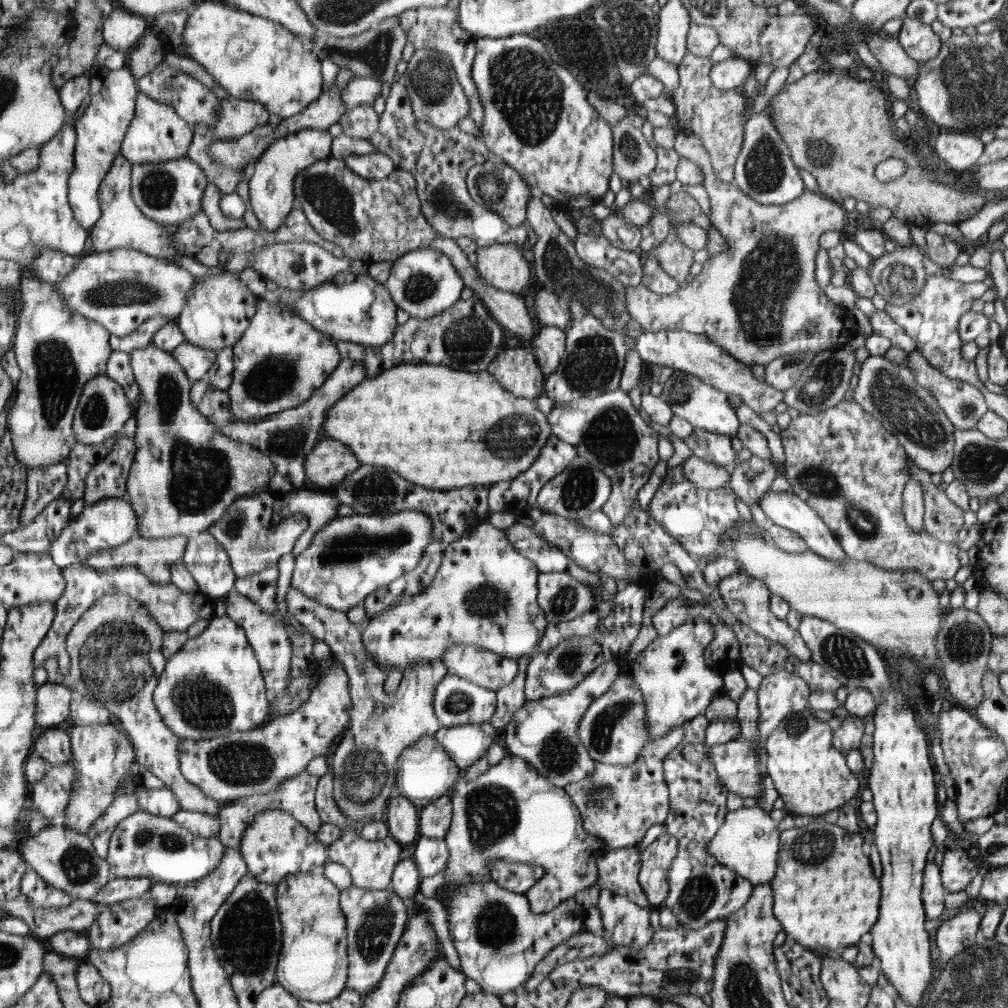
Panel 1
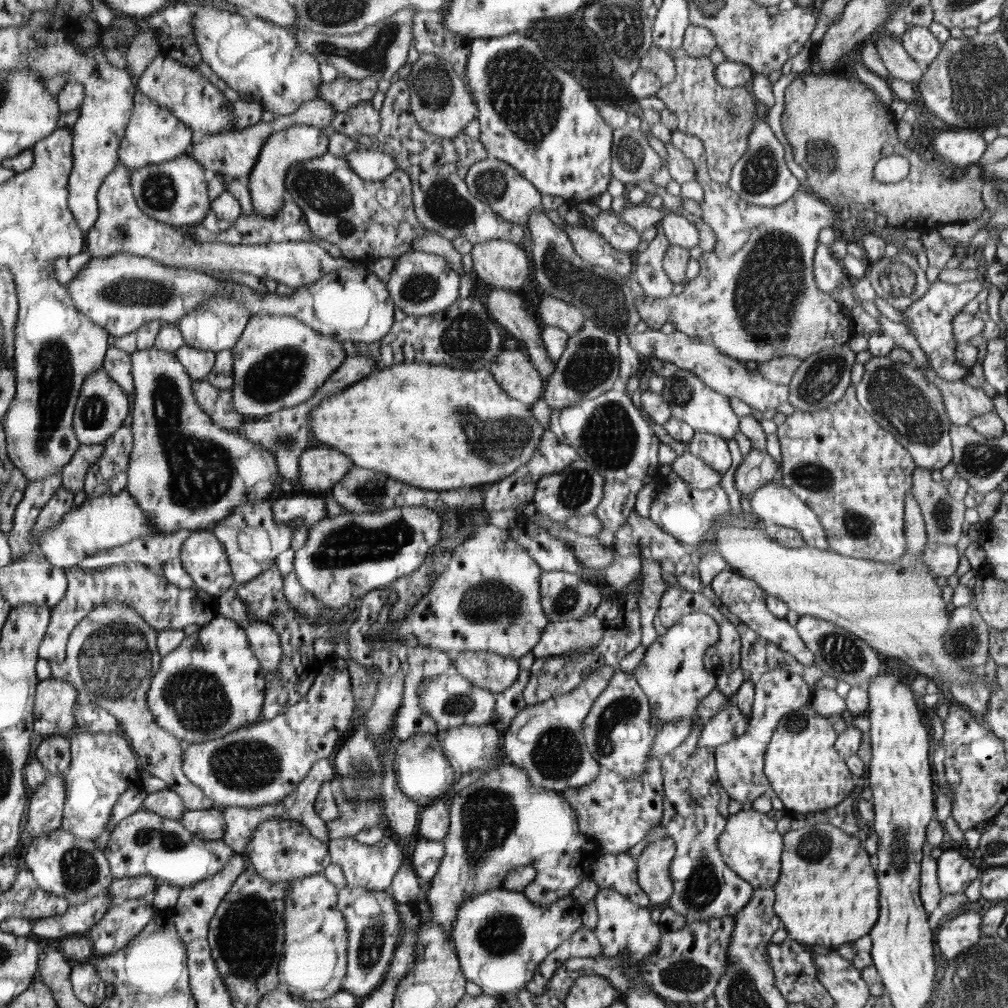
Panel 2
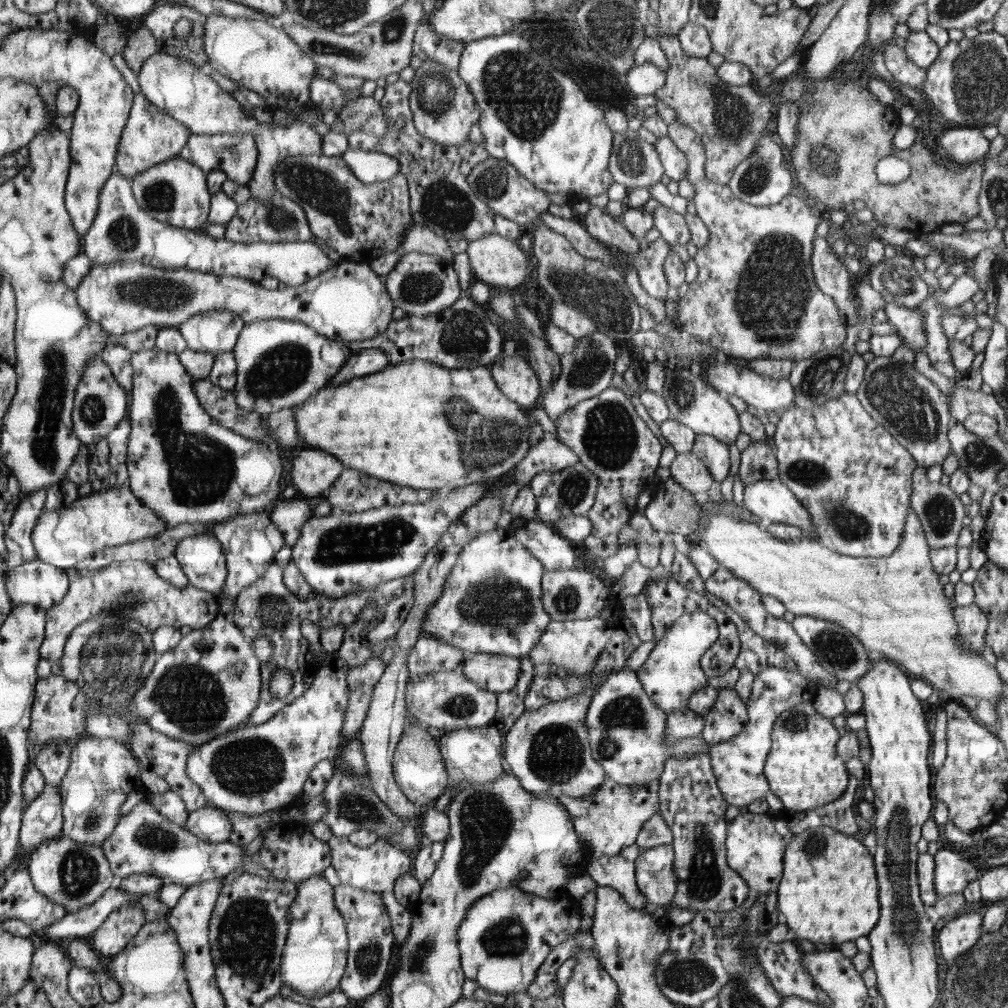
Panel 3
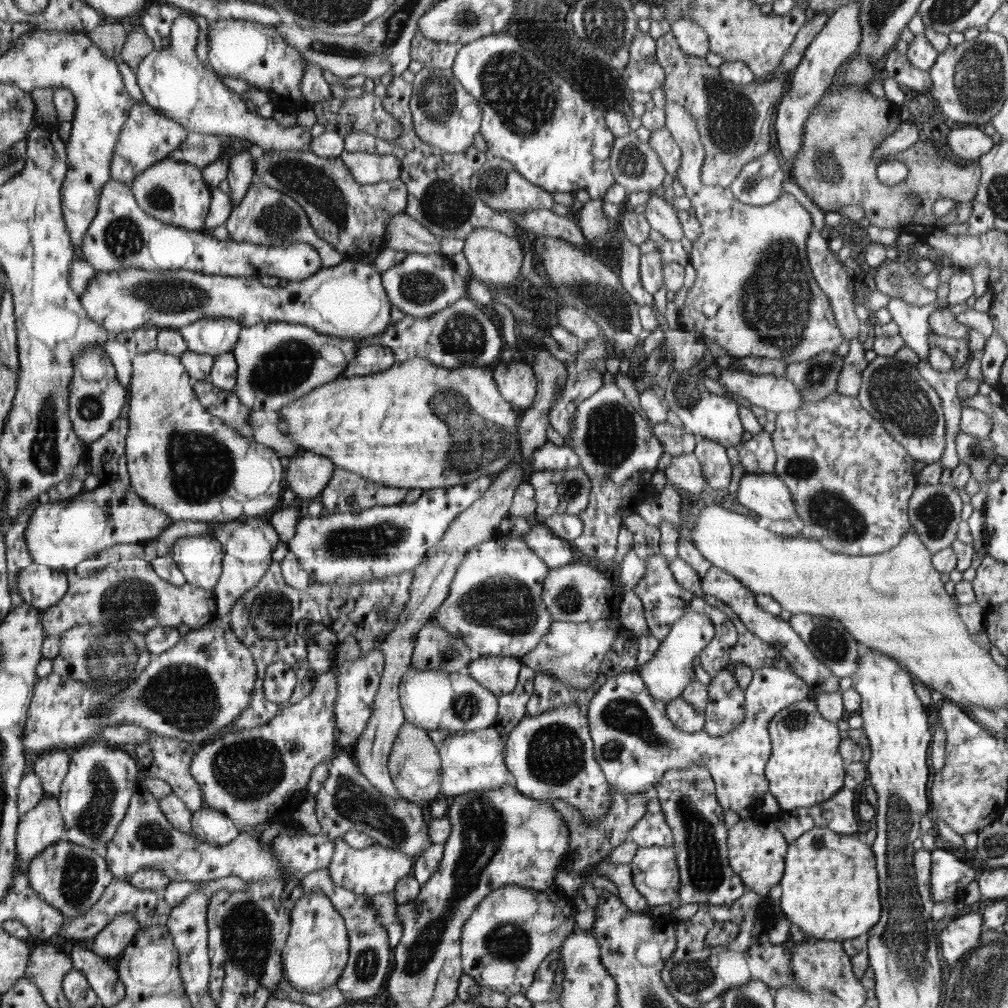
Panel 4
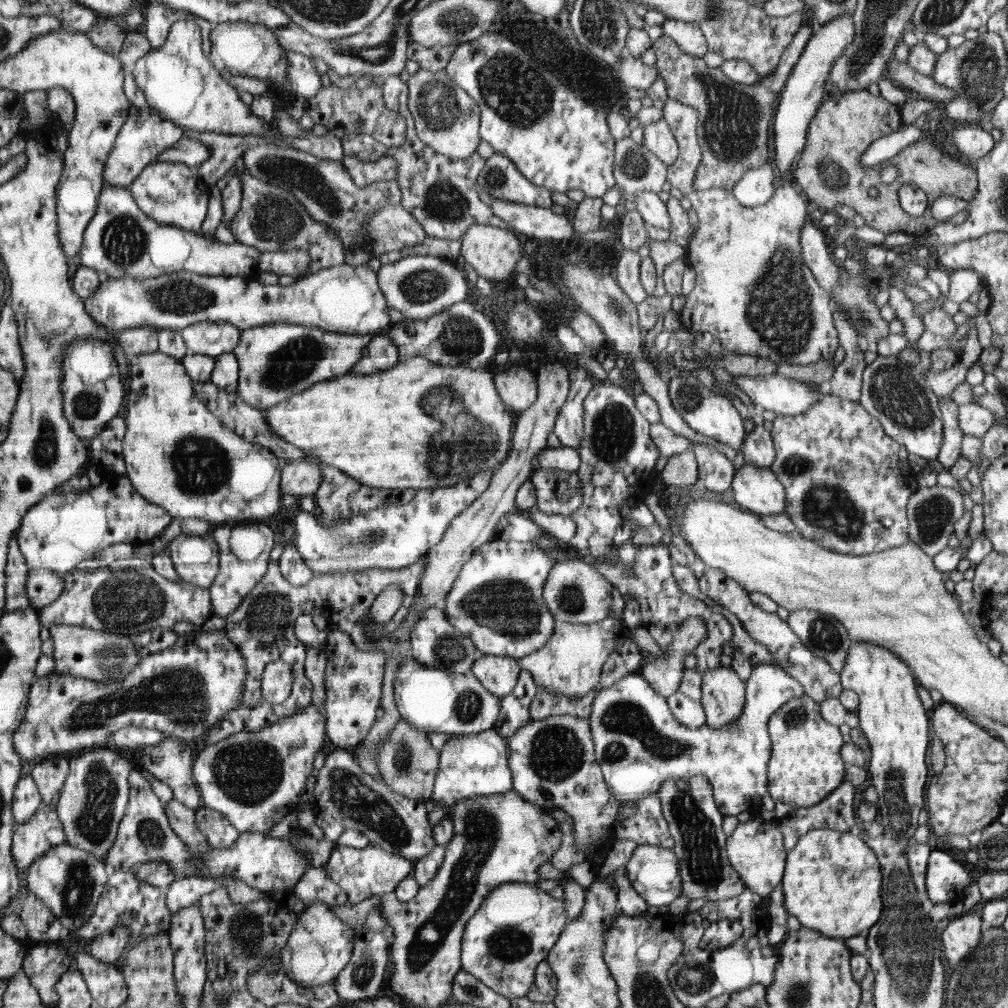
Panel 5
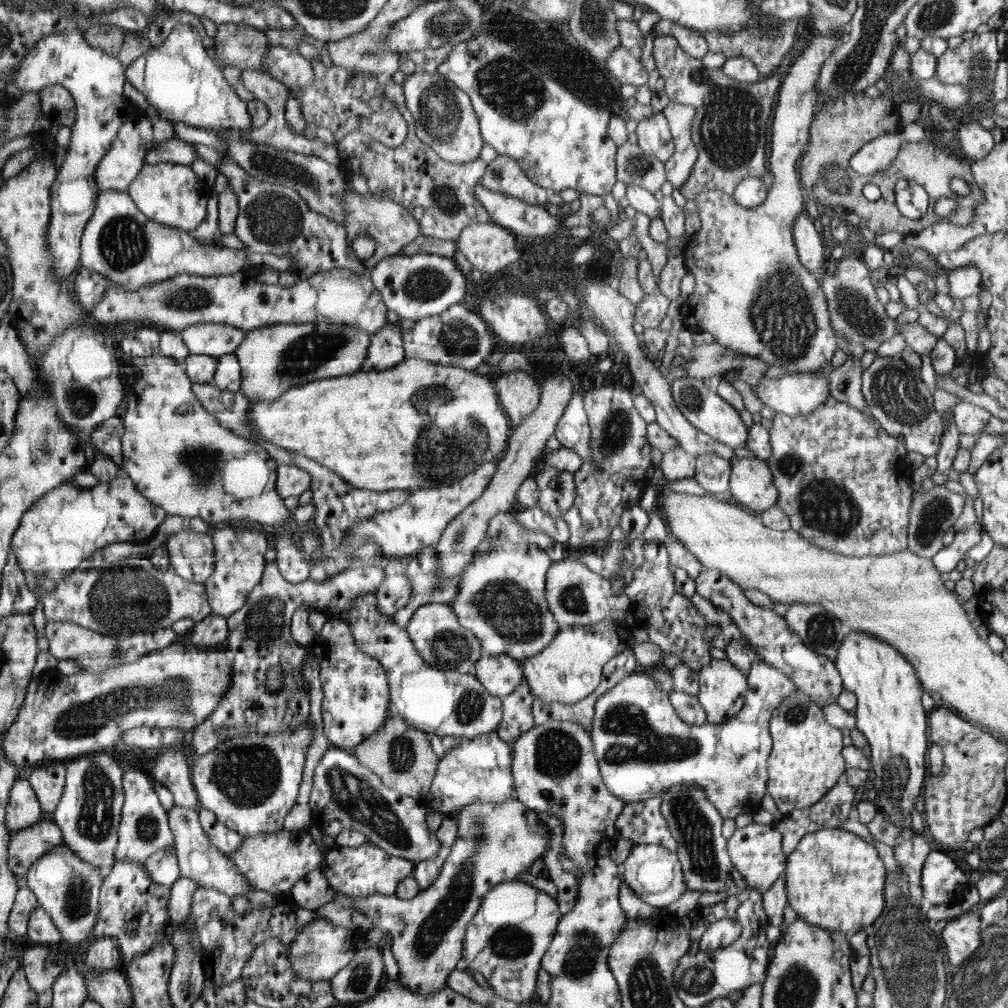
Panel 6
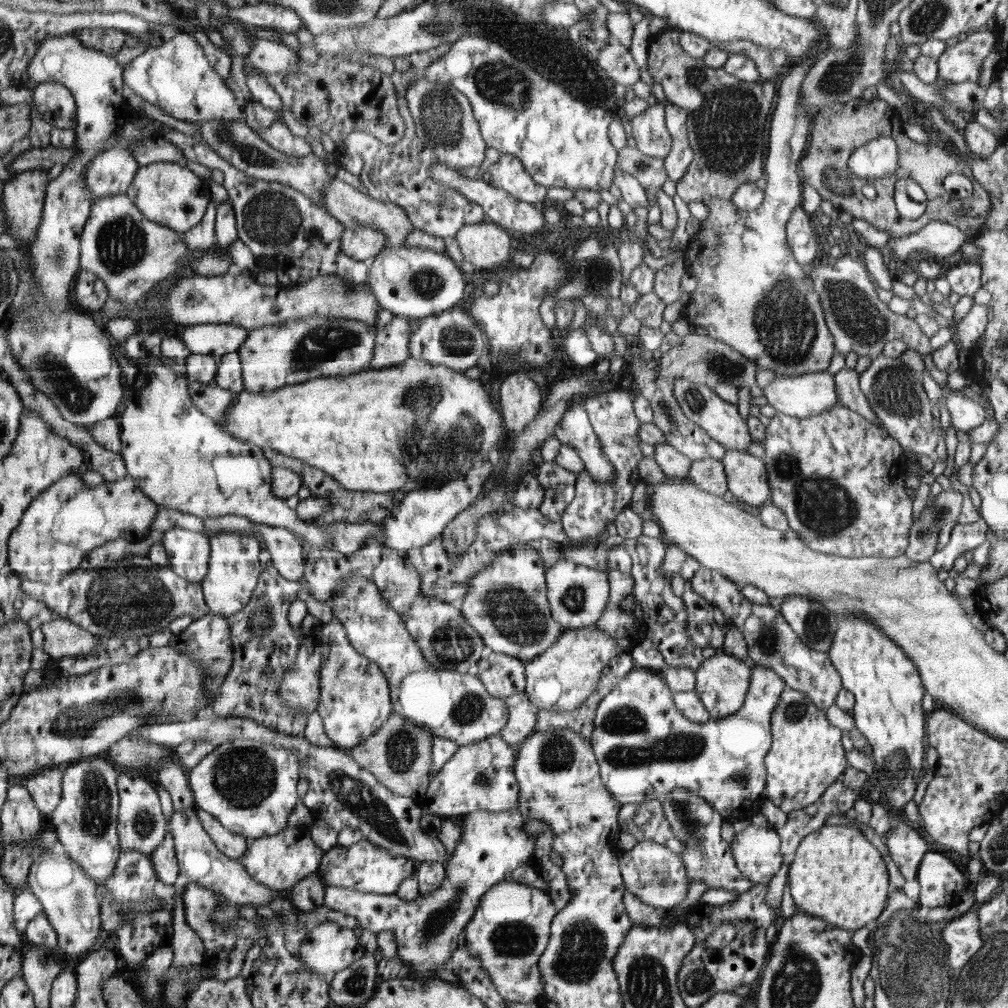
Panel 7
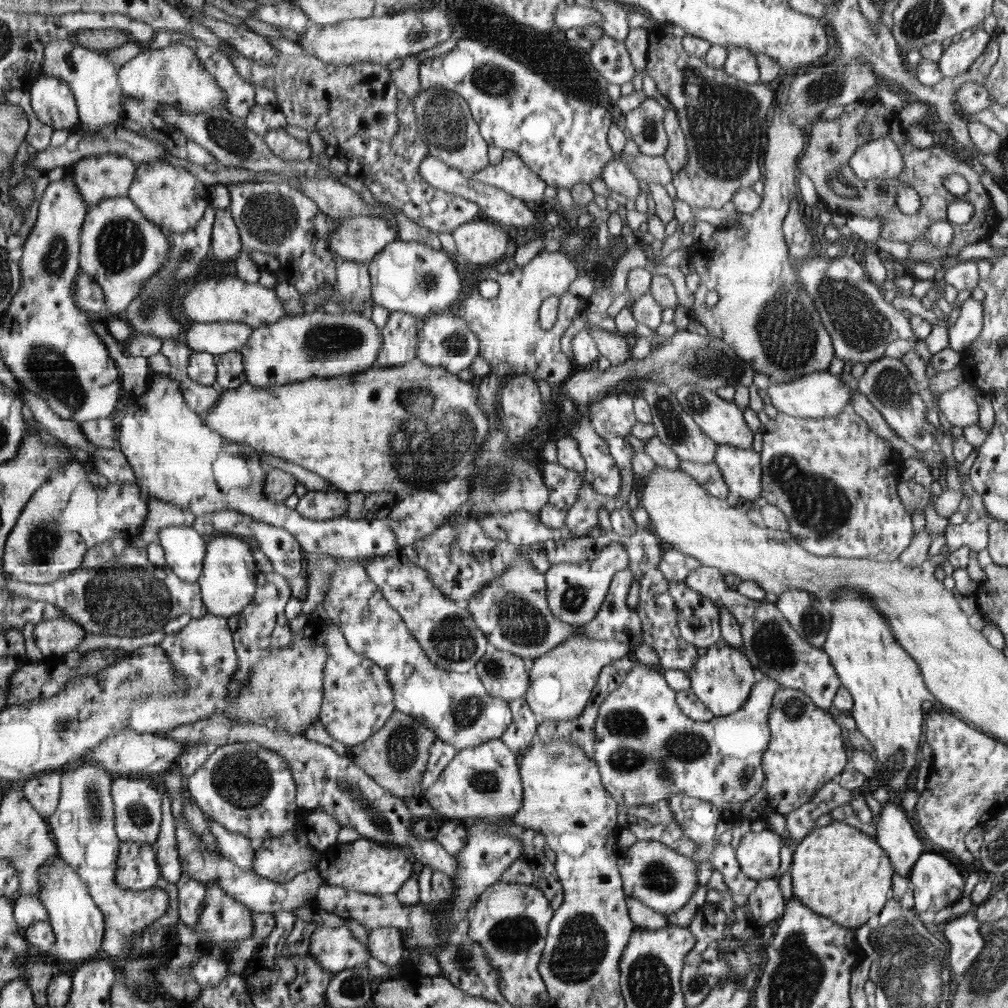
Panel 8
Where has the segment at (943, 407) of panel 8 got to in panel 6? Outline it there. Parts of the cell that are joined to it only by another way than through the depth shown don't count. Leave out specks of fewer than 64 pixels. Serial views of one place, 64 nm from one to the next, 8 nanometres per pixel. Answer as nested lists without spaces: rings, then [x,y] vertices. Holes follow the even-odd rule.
[[[956,402],[950,409],[953,412],[954,423],[956,423],[960,433],[970,434],[970,436],[977,438],[982,435],[982,432],[984,433],[988,423],[994,419],[988,410],[970,402]]]

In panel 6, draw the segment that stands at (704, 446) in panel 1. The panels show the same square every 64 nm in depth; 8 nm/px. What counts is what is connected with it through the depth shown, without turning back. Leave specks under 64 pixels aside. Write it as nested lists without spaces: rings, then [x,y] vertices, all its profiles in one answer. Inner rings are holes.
[[[704,454],[695,458],[694,479],[709,493],[723,493],[729,490],[730,462],[716,454]]]

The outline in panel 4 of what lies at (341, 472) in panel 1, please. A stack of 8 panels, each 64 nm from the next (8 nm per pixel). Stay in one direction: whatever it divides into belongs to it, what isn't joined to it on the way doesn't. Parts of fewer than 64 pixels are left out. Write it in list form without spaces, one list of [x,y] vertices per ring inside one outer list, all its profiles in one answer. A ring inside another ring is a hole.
[[[302,452],[298,457],[292,457],[284,472],[283,489],[294,492],[301,499],[318,499],[328,480],[334,476],[336,465],[327,457],[312,452]]]

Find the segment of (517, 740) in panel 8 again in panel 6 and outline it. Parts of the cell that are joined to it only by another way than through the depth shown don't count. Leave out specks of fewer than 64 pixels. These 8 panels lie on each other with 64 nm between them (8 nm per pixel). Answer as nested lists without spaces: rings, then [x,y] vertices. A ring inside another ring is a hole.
[[[526,675],[521,686],[502,699],[504,720],[497,733],[502,740],[512,744],[522,732],[535,725],[532,717],[532,704],[535,697],[530,692]]]

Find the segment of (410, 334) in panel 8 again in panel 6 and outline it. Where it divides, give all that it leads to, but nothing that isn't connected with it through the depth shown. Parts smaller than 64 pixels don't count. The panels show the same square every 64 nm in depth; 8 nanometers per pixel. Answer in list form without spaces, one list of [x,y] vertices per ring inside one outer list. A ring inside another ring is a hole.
[[[404,321],[388,323],[371,335],[371,346],[365,360],[364,371],[392,368],[405,359],[403,341]]]

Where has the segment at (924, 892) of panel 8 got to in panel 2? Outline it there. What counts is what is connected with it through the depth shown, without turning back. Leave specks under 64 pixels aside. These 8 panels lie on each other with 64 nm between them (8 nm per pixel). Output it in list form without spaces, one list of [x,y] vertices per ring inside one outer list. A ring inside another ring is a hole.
[[[956,848],[942,851],[937,859],[937,879],[942,895],[965,892],[978,874],[980,870],[962,857]]]

